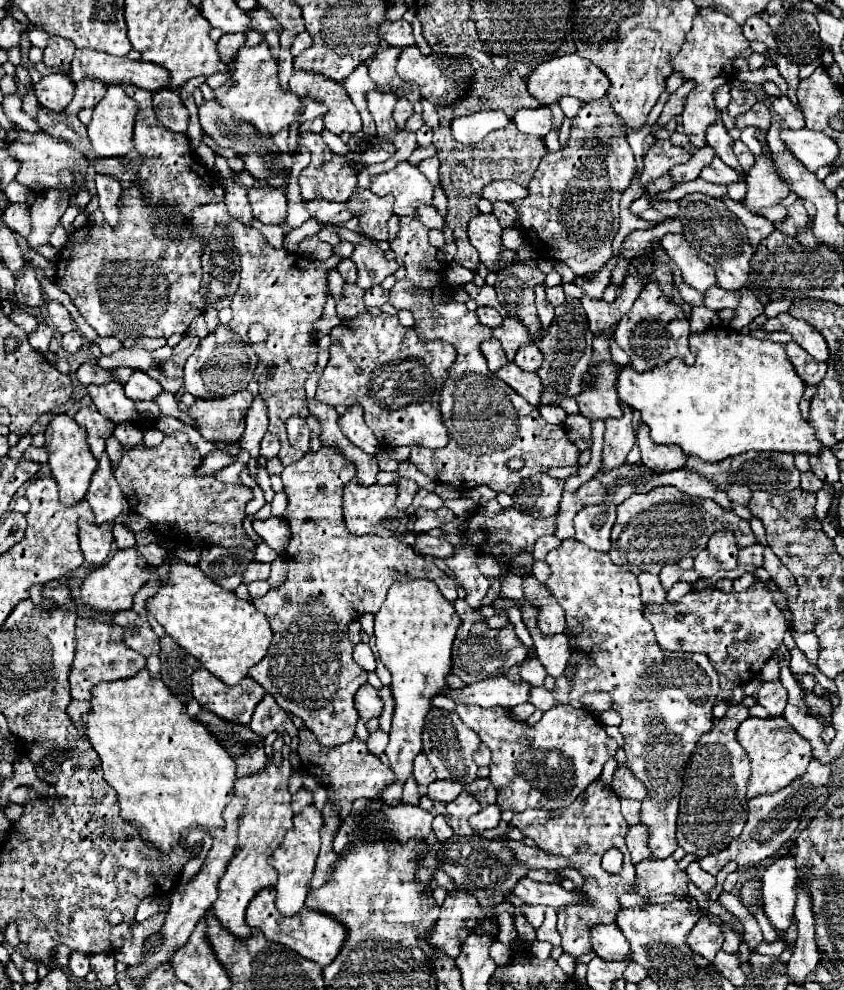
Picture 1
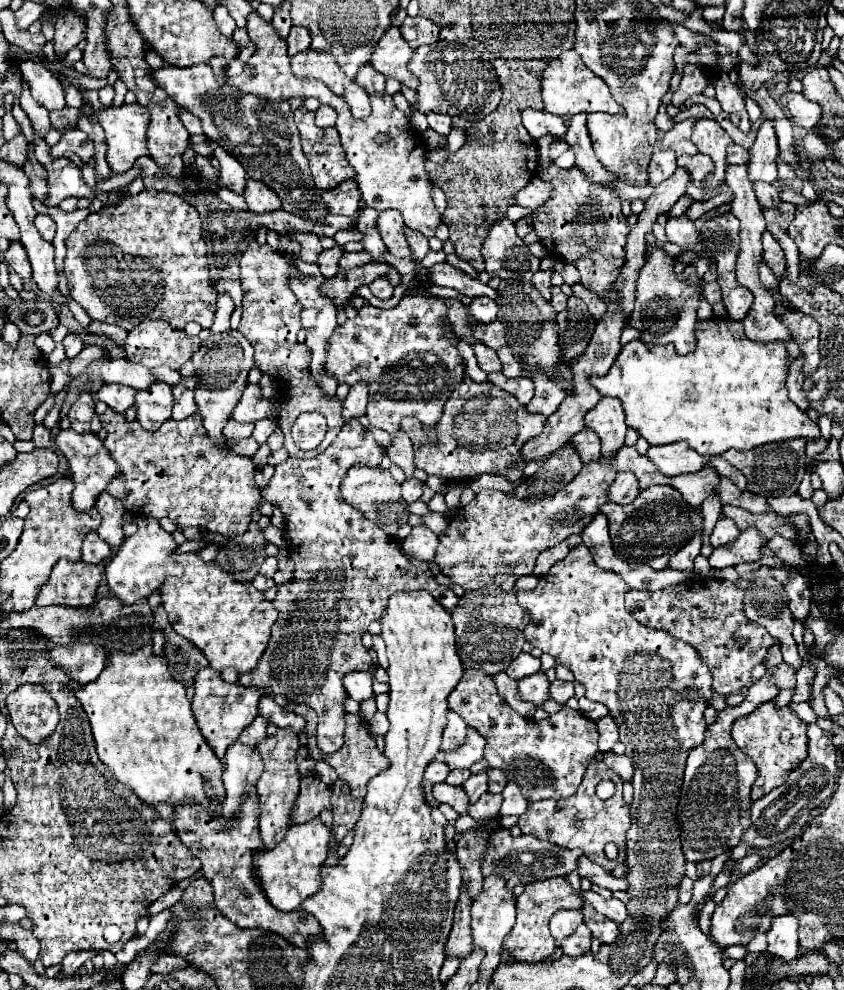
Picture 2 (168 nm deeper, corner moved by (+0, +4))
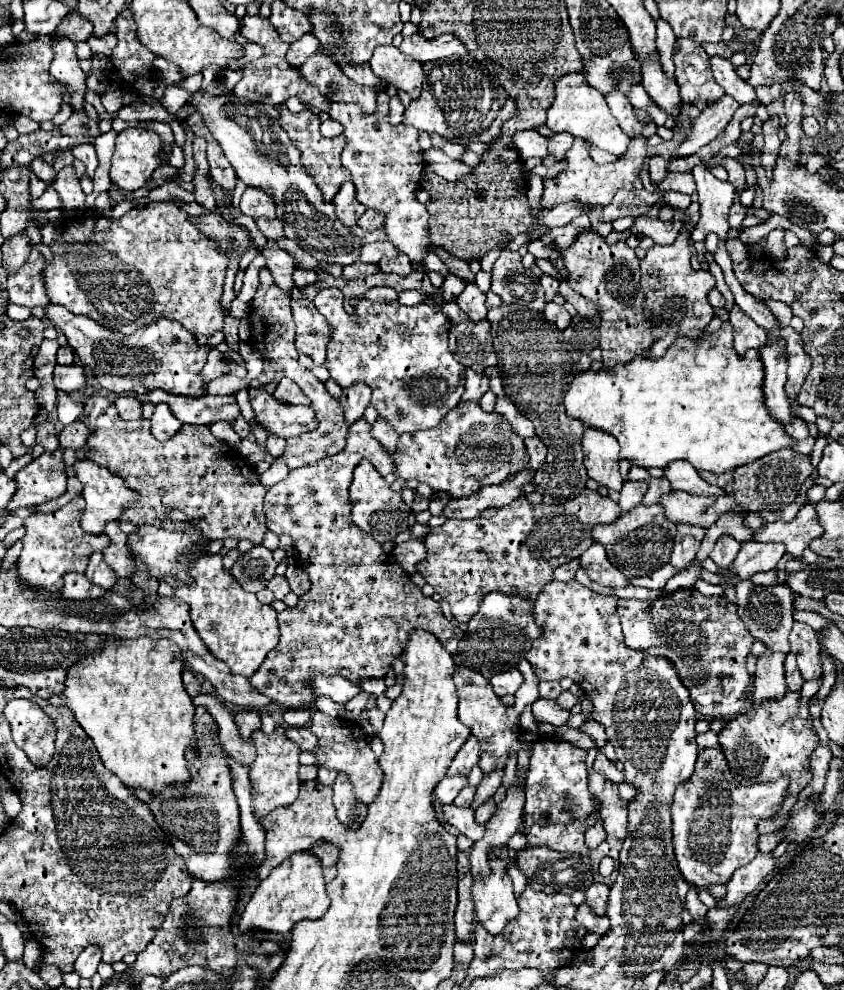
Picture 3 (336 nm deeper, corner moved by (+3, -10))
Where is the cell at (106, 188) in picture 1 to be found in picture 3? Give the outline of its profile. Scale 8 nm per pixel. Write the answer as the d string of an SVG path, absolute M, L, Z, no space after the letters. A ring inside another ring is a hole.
M53 32L49 34L51 36L51 48L53 48L53 62L51 62L51 76L55 80L59 80L63 86L71 86L71 88L77 88L75 94L71 94L71 100L73 100L73 108L75 112L83 112L83 98L85 98L85 74L81 72L79 68L79 62L77 62L77 54L75 54L75 44L59 34L59 32Z

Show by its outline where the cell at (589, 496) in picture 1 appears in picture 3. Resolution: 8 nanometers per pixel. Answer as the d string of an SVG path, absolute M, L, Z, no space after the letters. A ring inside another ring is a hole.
M625 482L623 484L623 490L621 490L621 498L619 498L619 506L623 512L627 510L633 510L635 506L641 504L645 492L647 492L649 484L647 482Z

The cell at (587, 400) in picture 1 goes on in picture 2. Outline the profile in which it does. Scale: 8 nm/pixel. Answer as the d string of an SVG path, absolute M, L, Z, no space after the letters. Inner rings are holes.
M602 398L592 410L586 412L586 426L592 428L602 440L602 454L610 456L624 446L626 412L620 400Z

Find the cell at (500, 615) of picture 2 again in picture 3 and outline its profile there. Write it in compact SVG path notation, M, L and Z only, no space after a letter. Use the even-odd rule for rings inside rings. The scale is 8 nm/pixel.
M493 592L485 596L485 602L481 602L479 614L467 622L465 638L461 640L459 654L455 660L457 666L471 666L471 670L479 670L487 680L493 674L505 672L527 654L533 638L541 634L541 626L533 618L533 608L535 602L527 598L517 598L517 596L507 596L501 592Z

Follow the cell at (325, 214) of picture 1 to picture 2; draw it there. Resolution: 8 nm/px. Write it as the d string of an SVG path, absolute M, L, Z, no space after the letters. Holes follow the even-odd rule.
M348 180L348 184L340 184L340 188L334 188L332 192L324 192L322 196L326 208L330 214L344 214L354 216L360 206L360 190L356 188L354 180Z

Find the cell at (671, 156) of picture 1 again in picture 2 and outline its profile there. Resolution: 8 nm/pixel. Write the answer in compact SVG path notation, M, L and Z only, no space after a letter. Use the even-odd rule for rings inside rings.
M688 118L688 120L682 120L678 122L670 132L664 134L660 146L662 150L670 148L676 152L676 156L682 156L682 154L690 154L694 156L698 150L694 148L692 140L690 140L690 132L692 132L692 124L696 122L696 118Z

